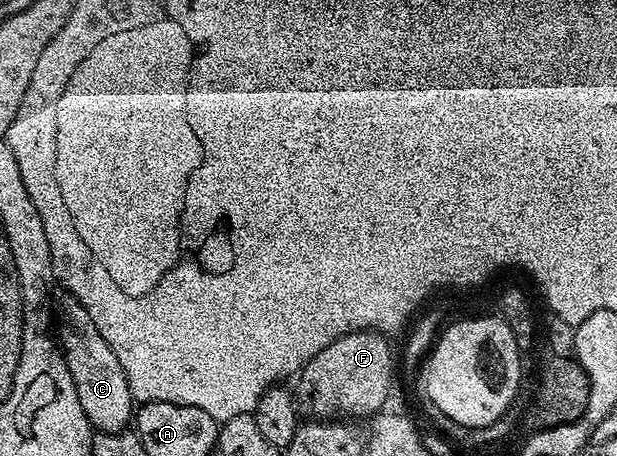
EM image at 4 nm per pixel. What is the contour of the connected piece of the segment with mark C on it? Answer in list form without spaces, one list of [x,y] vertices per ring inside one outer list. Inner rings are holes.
[[[70,295],[61,298],[58,344],[66,359],[66,367],[70,367],[70,379],[76,384],[78,403],[82,403],[82,411],[86,411],[86,419],[93,430],[102,433],[127,430],[134,417],[134,395],[128,386],[126,371],[122,371],[118,355],[110,351],[110,343],[106,343],[98,327],[94,327],[90,311]]]

